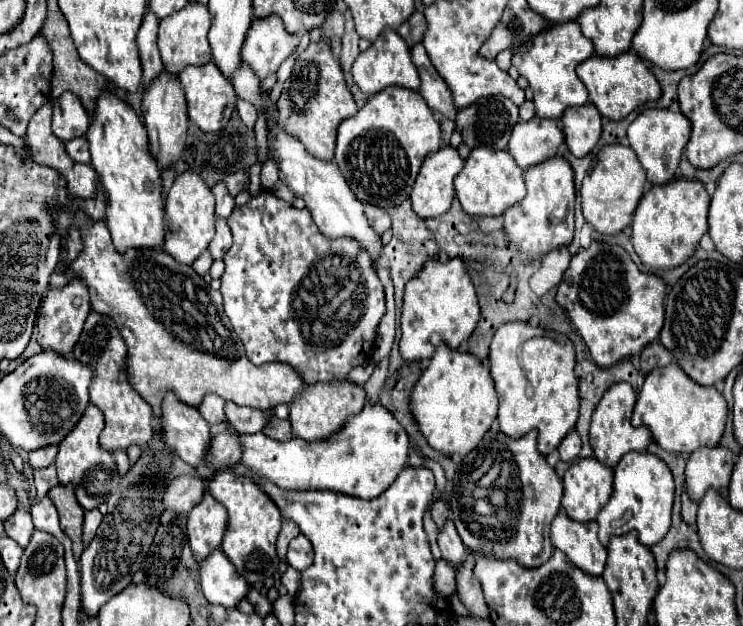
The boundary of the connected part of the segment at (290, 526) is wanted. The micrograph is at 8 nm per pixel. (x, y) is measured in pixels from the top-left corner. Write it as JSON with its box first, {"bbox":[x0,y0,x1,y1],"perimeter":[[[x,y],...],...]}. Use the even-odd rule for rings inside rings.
{"bbox":[277,520,299,562],"perimeter":[[[283,520],[283,526],[281,526],[279,538],[277,538],[277,554],[279,554],[281,562],[287,560],[287,546],[295,536],[299,536],[299,526],[291,520]]]}

